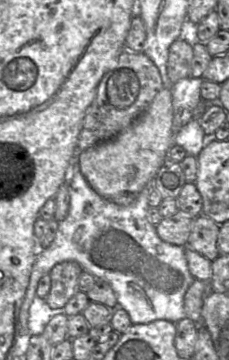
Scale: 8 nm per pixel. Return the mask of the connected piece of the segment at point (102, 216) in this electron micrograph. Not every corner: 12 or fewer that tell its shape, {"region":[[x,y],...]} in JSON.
{"region":[[67,168],[69,212],[37,254],[40,279],[76,261],[108,282],[132,324],[185,318],[185,246],[150,221],[153,182],[131,204]]}

